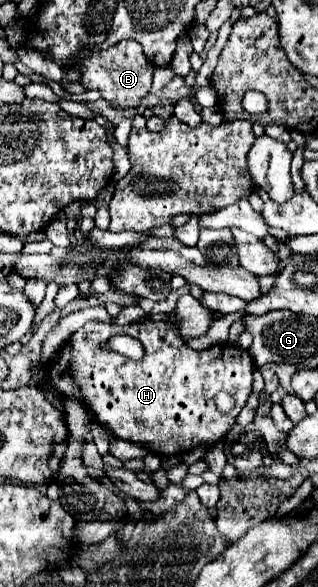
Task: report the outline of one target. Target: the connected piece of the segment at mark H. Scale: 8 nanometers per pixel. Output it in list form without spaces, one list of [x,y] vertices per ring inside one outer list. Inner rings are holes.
[[[90,321],[76,333],[72,333],[70,341],[62,345],[56,355],[56,363],[48,369],[48,383],[62,397],[74,397],[82,401],[90,413],[94,413],[104,427],[108,427],[116,437],[130,443],[144,443],[152,453],[160,457],[182,455],[196,447],[208,445],[208,451],[230,431],[236,423],[238,413],[246,405],[252,393],[252,369],[254,361],[248,351],[242,353],[238,345],[222,343],[212,345],[204,351],[194,351],[180,337],[176,327],[166,323],[150,323],[152,327],[144,329],[144,359],[132,361],[114,351],[104,351],[100,345],[110,339],[114,333],[120,333],[122,327]],[[218,391],[228,391],[236,399],[236,407],[232,413],[222,415],[214,405],[214,395]]]

